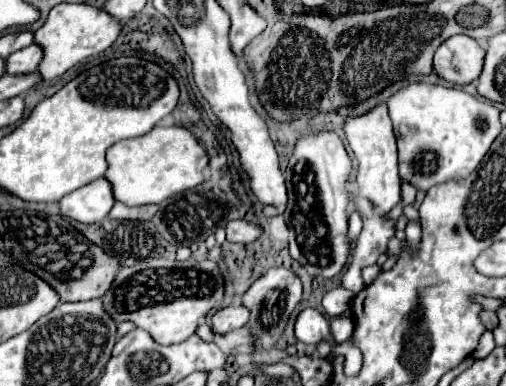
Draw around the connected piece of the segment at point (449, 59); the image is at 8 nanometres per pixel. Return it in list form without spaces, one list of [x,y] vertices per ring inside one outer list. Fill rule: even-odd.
[[[466,35],[446,39],[434,53],[434,69],[438,77],[454,85],[468,85],[480,77],[484,49]]]

